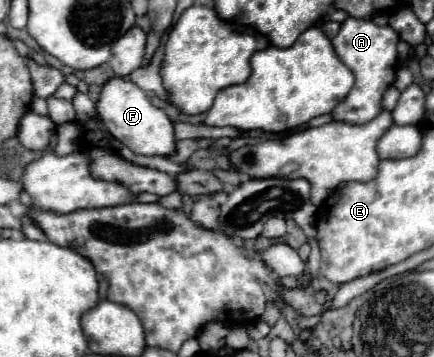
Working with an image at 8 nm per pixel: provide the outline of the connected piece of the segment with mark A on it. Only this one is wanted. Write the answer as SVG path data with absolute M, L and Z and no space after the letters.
M352 16L342 22L338 36L332 38L332 46L338 58L352 70L356 82L354 82L354 88L348 92L348 96L332 110L334 120L346 122L346 124L364 124L382 112L382 96L396 78L398 42L400 38L390 26L378 26L372 20L362 20Z

